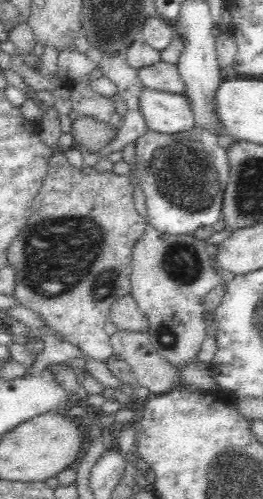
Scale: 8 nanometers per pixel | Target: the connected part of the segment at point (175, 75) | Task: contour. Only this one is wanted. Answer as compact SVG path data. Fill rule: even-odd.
M163 61L137 69L137 78L145 88L184 94L184 83L178 72L178 65Z

